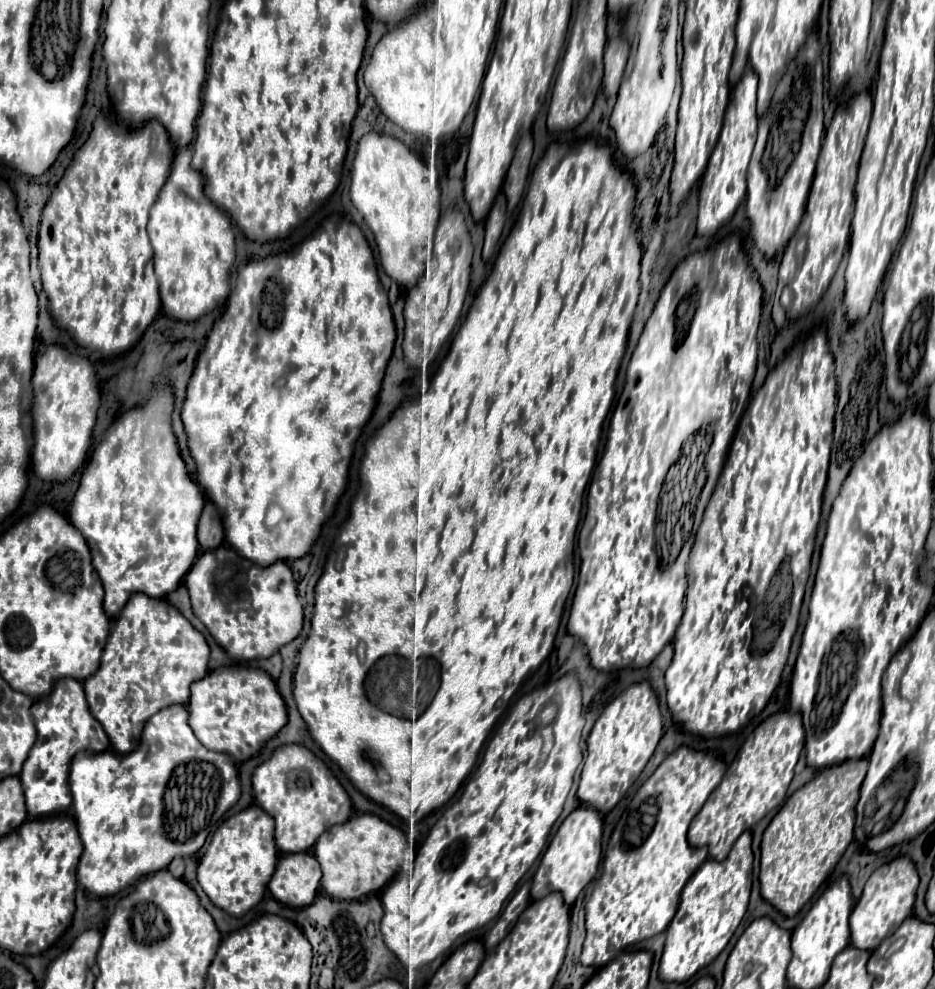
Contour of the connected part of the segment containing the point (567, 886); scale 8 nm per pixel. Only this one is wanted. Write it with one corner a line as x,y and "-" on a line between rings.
578,807
574,809
564,823
560,825
558,833
554,835
548,851
544,853
540,867
532,881
532,899
542,899
552,891
562,893
564,903
568,907
574,905
580,891
596,877
598,865
602,859
602,819
598,811
592,807

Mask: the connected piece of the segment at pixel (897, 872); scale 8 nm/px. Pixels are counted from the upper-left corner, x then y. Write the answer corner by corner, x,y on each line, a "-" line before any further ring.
900,857
876,869
872,877
866,881
864,893
850,915
850,929
852,929
850,945
856,949
874,951
886,937
890,937
902,925
904,919
912,915
916,889
918,889
918,873
908,857

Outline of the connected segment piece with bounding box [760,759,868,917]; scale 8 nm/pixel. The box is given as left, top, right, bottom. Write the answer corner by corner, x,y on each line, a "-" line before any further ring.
868,759
844,761
822,769
786,801
764,831
760,847
760,893
786,917
794,917
812,899
852,843
856,803
866,769

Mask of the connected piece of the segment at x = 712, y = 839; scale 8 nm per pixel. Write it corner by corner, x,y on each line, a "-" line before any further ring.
776,713
758,725
728,767
722,783
714,789
714,795
710,795
702,811
694,817
688,843
692,847
708,847
712,859
724,861
736,839
784,801
802,749
804,727
798,713

